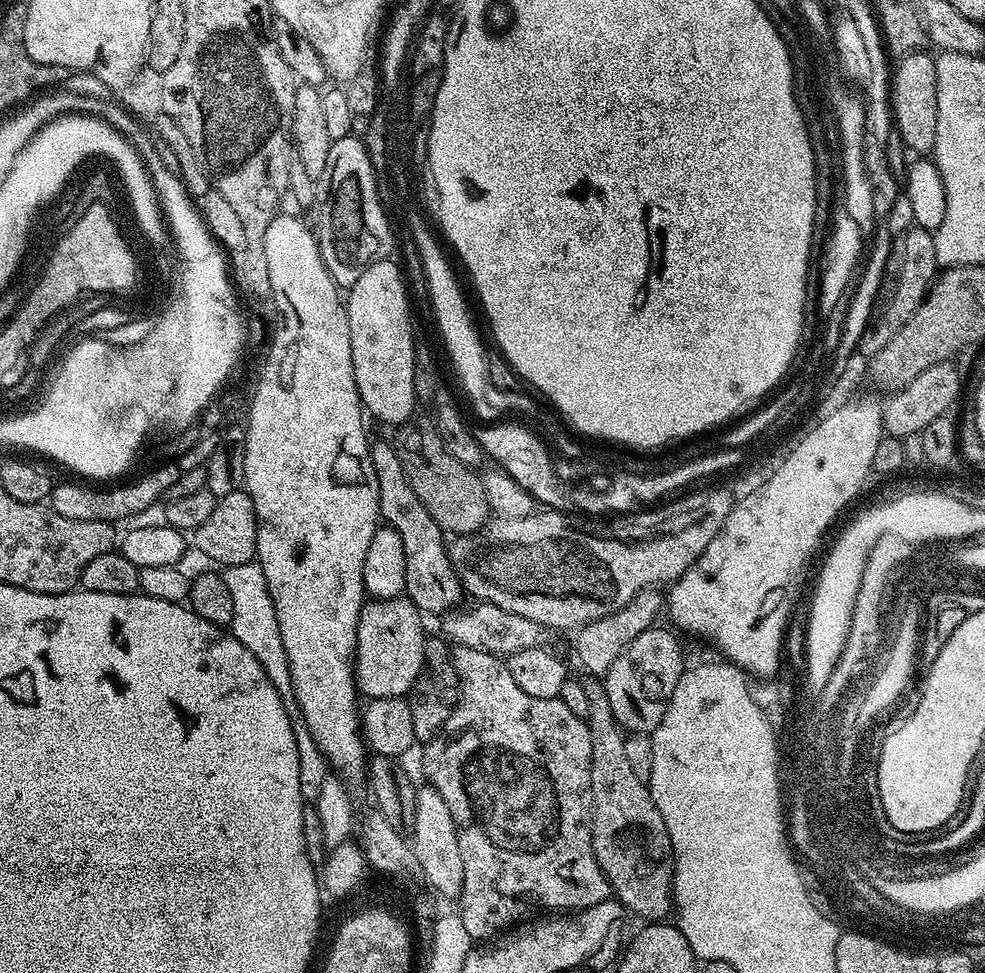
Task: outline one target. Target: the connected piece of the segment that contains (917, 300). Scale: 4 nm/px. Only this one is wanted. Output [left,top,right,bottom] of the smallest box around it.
[859,228,939,358]

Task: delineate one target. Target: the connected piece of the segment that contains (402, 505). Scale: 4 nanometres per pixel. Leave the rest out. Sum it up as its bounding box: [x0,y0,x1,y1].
[370,439,462,614]

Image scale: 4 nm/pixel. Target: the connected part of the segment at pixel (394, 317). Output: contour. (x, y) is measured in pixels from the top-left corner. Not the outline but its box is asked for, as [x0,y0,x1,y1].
[346,258,418,426]

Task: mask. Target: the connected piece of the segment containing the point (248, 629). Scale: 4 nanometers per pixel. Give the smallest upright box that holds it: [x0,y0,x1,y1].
[222,562,295,705]

